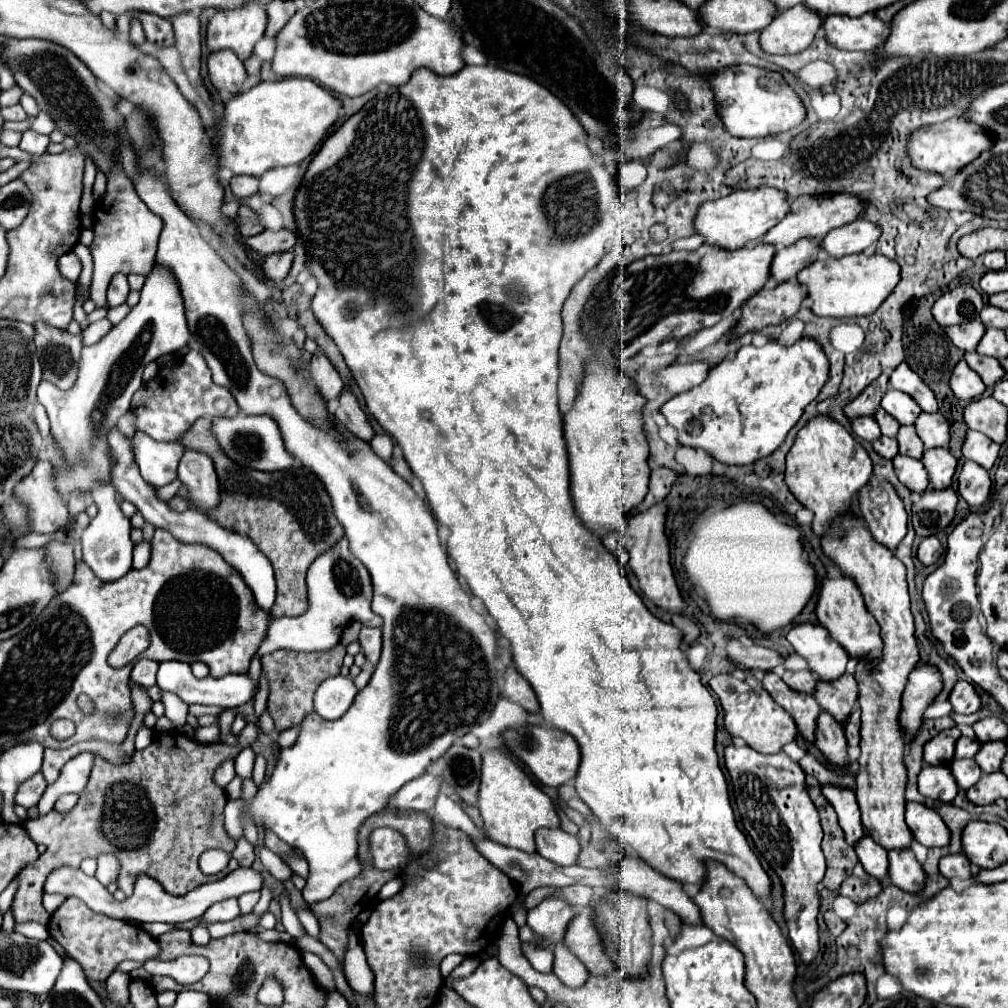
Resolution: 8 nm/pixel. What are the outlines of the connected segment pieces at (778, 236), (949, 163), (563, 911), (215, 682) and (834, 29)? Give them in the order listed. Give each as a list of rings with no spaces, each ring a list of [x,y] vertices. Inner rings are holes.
[[[803,195],[803,197],[797,197],[797,199],[793,199],[789,213],[775,227],[771,227],[771,231],[767,231],[767,235],[763,235],[761,241],[769,243],[773,247],[789,247],[803,237],[821,241],[823,235],[827,235],[829,231],[855,221],[861,207],[863,205],[853,195],[811,195],[811,197]]]
[[[949,119],[945,123],[935,123],[935,125],[919,127],[919,131],[913,131],[907,141],[907,159],[919,171],[933,171],[941,175],[951,169],[965,167],[991,145],[993,145],[991,135],[987,135],[981,127],[967,123],[965,119]]]
[[[545,899],[545,901],[541,901],[535,909],[531,909],[527,913],[527,923],[529,923],[531,931],[535,933],[535,939],[529,941],[529,943],[539,943],[539,945],[545,945],[545,947],[555,947],[563,939],[571,919],[573,919],[573,907],[567,901],[563,901],[563,899]]]
[[[167,661],[159,665],[157,671],[157,685],[163,691],[171,691],[175,695],[179,695],[185,703],[201,703],[201,705],[215,705],[221,709],[237,709],[239,705],[251,701],[253,697],[253,681],[249,679],[249,675],[225,675],[225,677],[205,677],[205,679],[197,679],[191,673],[191,665],[187,663],[179,663],[179,661]]]
[[[829,15],[821,23],[821,31],[825,33],[825,41],[829,45],[845,51],[877,51],[877,47],[881,47],[889,35],[887,23],[875,15],[861,15],[859,19],[851,19],[849,15]]]

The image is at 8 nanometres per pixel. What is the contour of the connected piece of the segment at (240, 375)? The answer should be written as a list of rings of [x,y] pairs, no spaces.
[[[127,143],[119,149],[123,149],[119,151],[123,169],[133,179],[139,197],[165,223],[155,263],[171,267],[179,281],[187,325],[193,335],[191,345],[207,361],[213,381],[231,391],[243,415],[269,415],[279,425],[287,453],[291,453],[301,467],[315,473],[323,487],[327,487],[333,511],[339,523],[343,523],[349,539],[351,553],[361,559],[373,575],[373,611],[383,617],[383,653],[369,685],[355,697],[349,711],[335,721],[309,713],[299,725],[295,747],[279,751],[273,775],[257,789],[255,797],[251,801],[227,799],[223,813],[225,831],[233,841],[243,837],[243,815],[247,815],[259,833],[273,831],[279,839],[303,852],[309,861],[309,879],[303,887],[303,899],[311,905],[327,899],[339,885],[343,885],[343,881],[351,881],[361,873],[363,865],[357,859],[357,833],[363,821],[379,813],[385,807],[383,803],[387,803],[387,799],[405,783],[425,773],[425,769],[453,745],[455,735],[461,737],[469,733],[475,717],[477,723],[481,723],[491,715],[499,697],[495,679],[497,671],[493,669],[493,661],[497,657],[497,637],[485,623],[485,617],[471,605],[469,595],[463,591],[455,571],[449,567],[433,513],[415,495],[411,485],[375,455],[367,441],[351,435],[337,419],[331,419],[329,427],[319,427],[299,415],[291,403],[285,383],[277,377],[267,377],[255,365],[251,337],[243,327],[243,313],[245,309],[261,309],[259,299],[245,289],[239,275],[225,265],[215,249],[199,235],[191,219],[177,207],[177,203],[173,203],[161,177],[153,175],[153,171],[143,173],[137,167],[137,157],[131,153],[133,149]]]

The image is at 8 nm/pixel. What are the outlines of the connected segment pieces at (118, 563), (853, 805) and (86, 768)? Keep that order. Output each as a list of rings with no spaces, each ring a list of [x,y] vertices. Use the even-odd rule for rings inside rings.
[[[97,485],[91,495],[93,495],[93,501],[97,503],[97,507],[99,507],[99,513],[97,513],[95,519],[91,519],[89,527],[81,535],[83,561],[91,567],[91,571],[101,581],[115,581],[131,569],[131,553],[133,553],[133,541],[129,537],[131,523],[119,509],[119,501],[115,497],[113,485],[101,485],[101,487]]]
[[[835,783],[821,785],[821,793],[823,793],[823,797],[827,797],[827,801],[837,811],[839,825],[845,831],[847,843],[855,845],[865,835],[865,827],[861,823],[861,811],[859,811],[855,793],[847,787],[841,787]]]
[[[81,753],[77,757],[73,757],[69,763],[65,763],[65,767],[61,769],[61,777],[47,787],[47,791],[43,793],[41,801],[39,801],[39,815],[47,815],[53,805],[55,799],[59,799],[65,793],[81,793],[87,785],[89,773],[91,773],[91,763],[93,763],[93,753]]]

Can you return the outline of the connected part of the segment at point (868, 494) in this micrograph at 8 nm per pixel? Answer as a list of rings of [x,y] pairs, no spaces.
[[[871,479],[859,491],[859,513],[867,521],[871,537],[895,551],[907,535],[907,511],[903,501],[887,481]]]

